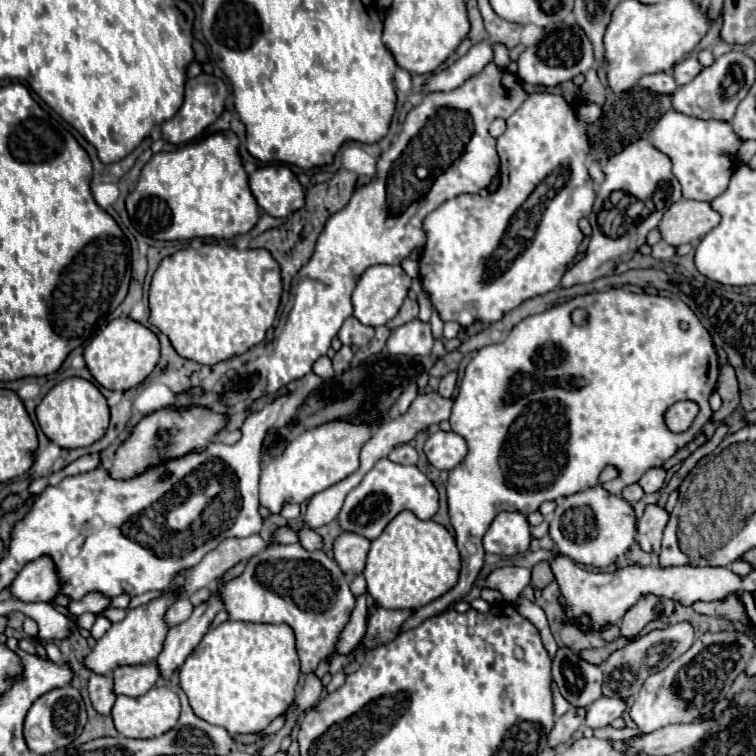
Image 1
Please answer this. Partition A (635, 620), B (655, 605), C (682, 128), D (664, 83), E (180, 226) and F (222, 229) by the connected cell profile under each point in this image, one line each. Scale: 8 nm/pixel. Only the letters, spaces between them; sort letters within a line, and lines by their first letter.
A B
C
D
E F

